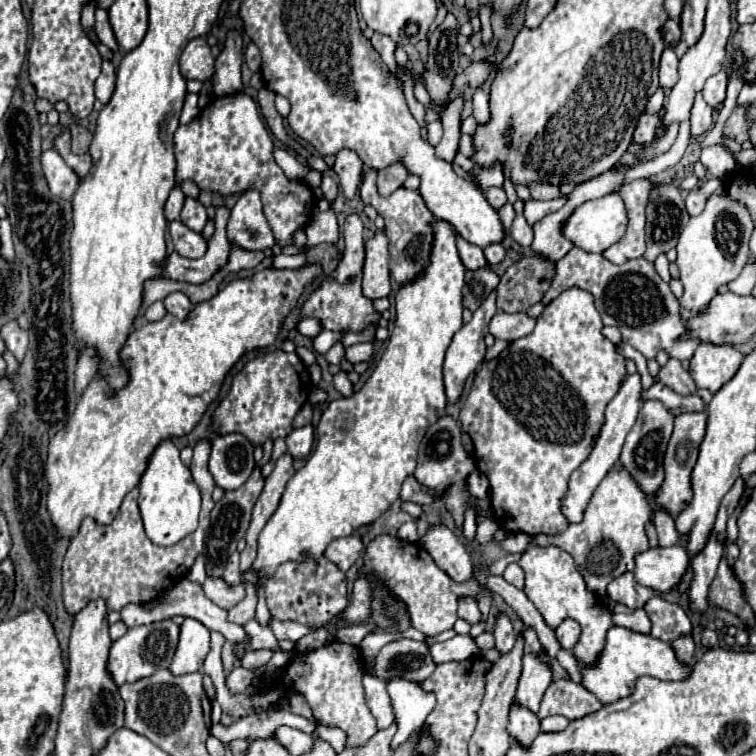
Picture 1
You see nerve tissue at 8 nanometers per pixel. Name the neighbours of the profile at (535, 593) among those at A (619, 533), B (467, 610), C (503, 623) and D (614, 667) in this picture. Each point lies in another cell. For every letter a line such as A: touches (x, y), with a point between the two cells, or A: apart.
A: touches (575, 566)
B: apart
C: apart
D: touches (602, 650)

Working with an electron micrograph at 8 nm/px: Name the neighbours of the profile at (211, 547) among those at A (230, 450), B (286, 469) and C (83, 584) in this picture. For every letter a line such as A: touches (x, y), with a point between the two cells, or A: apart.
A: touches (243, 483)
B: touches (253, 507)
C: touches (208, 528)

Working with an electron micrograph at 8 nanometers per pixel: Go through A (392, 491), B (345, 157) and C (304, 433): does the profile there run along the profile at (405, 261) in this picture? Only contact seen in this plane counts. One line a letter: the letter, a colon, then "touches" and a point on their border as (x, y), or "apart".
A: touches (429, 259)
B: touches (361, 181)
C: apart

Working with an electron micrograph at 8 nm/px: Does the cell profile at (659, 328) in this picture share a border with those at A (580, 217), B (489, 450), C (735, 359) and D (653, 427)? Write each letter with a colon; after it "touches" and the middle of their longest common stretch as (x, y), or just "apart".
A: touches (585, 250)
B: touches (585, 290)
C: touches (695, 350)
D: apart

